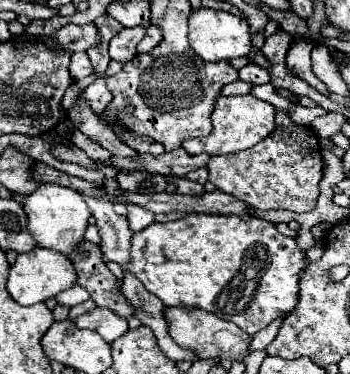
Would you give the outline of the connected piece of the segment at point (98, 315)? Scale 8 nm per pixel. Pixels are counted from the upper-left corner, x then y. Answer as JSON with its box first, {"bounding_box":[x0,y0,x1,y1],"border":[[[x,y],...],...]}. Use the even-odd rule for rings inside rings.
{"bounding_box":[75,308,129,342],"border":[[[95,308],[93,312],[89,314],[83,314],[75,320],[75,324],[79,328],[85,328],[85,330],[93,330],[97,332],[105,342],[113,342],[117,338],[121,338],[129,328],[127,328],[127,320],[113,314],[111,310],[105,310],[105,308]]]}

